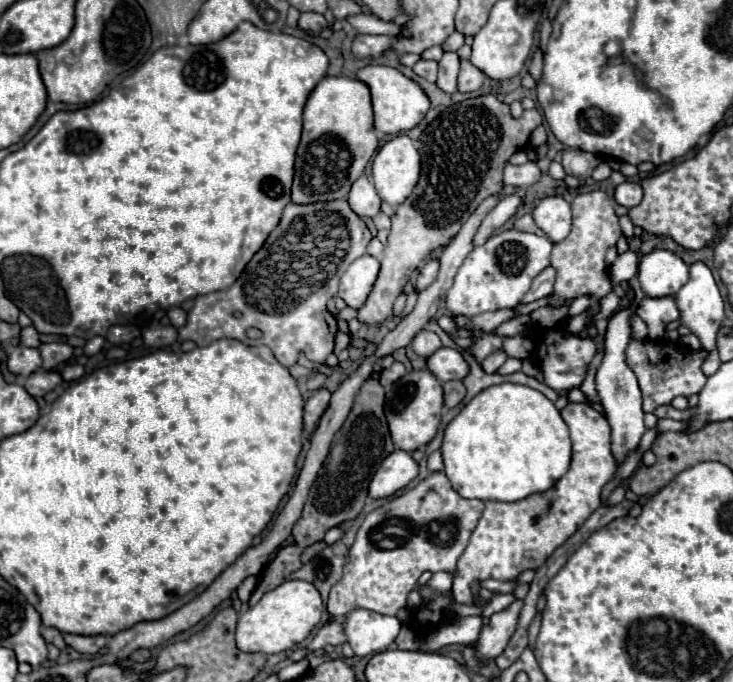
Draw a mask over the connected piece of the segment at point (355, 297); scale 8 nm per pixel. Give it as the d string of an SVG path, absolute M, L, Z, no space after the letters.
M370 254L360 256L342 274L338 296L350 308L358 310L366 302L366 298L370 294L370 290L374 286L374 280L378 276L378 270L380 270L380 262L374 256L370 256Z

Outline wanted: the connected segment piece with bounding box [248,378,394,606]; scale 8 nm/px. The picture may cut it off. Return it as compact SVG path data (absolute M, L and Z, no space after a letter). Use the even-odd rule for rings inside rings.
M368 378L362 384L362 388L354 400L350 416L342 424L340 432L334 436L334 448L318 472L318 482L314 482L314 486L308 494L300 520L292 528L294 544L278 548L276 558L262 568L260 582L258 582L256 590L252 592L248 606L254 606L266 592L274 590L276 586L280 586L284 582L284 578L288 578L292 572L296 572L302 566L302 562L300 562L302 550L314 542L324 540L324 534L330 526L342 524L346 520L354 520L360 514L364 500L368 496L370 476L392 450L394 450L394 446L392 446L390 434L388 434L388 424L384 418L384 388L380 386L378 380Z

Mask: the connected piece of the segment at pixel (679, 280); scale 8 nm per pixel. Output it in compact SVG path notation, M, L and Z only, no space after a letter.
M652 250L640 260L638 280L646 296L674 296L688 280L688 266L670 250Z

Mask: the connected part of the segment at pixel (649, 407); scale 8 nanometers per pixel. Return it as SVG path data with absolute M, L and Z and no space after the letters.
M632 340L626 350L626 362L638 378L638 386L642 390L642 408L644 412L654 412L658 406L668 406L676 396L692 396L698 394L706 376L702 372L702 364L708 358L704 348L686 350L678 348L670 342L652 342L652 340Z

